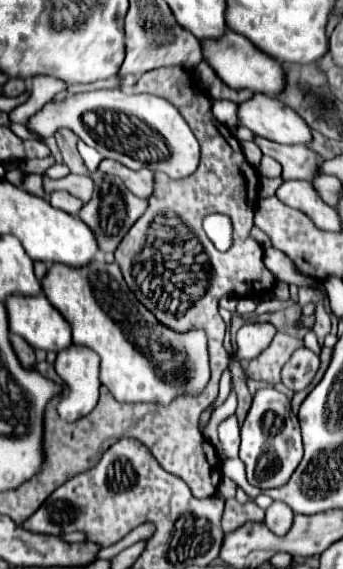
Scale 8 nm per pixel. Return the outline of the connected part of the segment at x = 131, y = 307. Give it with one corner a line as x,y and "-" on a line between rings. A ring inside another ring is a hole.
93,259
83,267
71,265
51,265
45,277
41,279
41,287
45,297
63,313
63,317
71,323
73,343
85,345
93,349
101,357
101,383
109,387
113,397
123,403
137,401
155,401
155,403
171,403
179,393
199,393
203,385
209,381
209,357
207,357
207,337
203,331
175,333
165,325
159,325
155,317
137,301
131,289
125,285
117,263
105,263
103,259

